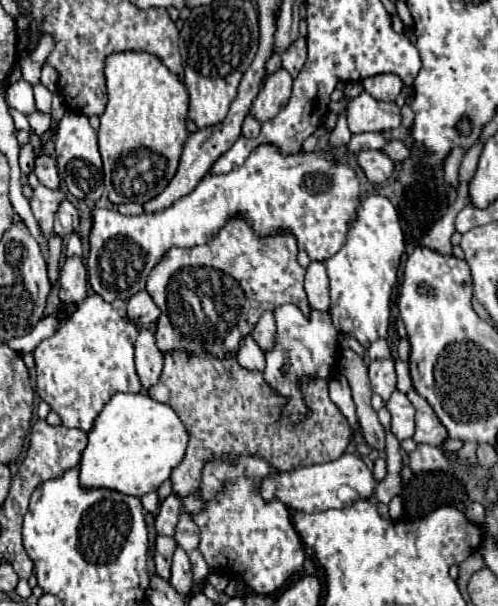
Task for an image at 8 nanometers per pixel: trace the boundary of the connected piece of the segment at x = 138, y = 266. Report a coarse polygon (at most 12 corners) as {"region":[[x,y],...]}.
{"region":[[260,145],[162,213],[92,209],[88,283],[144,291],[172,247],[230,215],[288,229],[312,261],[344,243],[356,173]]}

